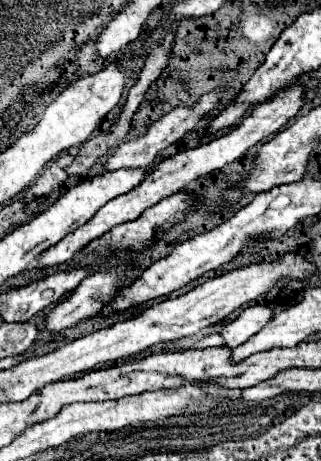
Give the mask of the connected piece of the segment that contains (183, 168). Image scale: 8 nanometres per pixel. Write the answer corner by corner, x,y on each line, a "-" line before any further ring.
296,83
292,85
290,89
278,93
278,97
272,97
270,101
266,103
260,103
254,107
254,111
236,127
232,129
230,133
206,143
206,145
200,145
196,149
188,149
188,151
180,151
176,153
174,157
166,157
162,159
160,163
154,163
150,173
142,179
140,185
136,185
132,191
124,193
124,195
118,195
114,197
112,201
108,201
88,223
84,223
80,229
76,229
74,233
66,235
60,243
56,243
52,249
44,251
42,257
36,261
36,267
48,267
48,265
58,265
58,263
66,263
70,261
76,253
80,253
84,249
84,245
88,245
92,239
96,237
102,237
106,231
110,231
112,227
120,225
120,223
126,223
126,221
132,221
136,219
142,211
146,211
148,207
156,205
158,201
162,201
164,197
170,197
174,193
178,193
180,189
188,187
192,181
204,177
204,175
210,175
218,169
222,169
224,165
240,159
246,149
250,149
252,145
260,143
262,139
270,137
272,133
280,131
288,119
292,119
298,111
300,111
300,105
302,105
302,95
304,95
304,87
302,83

